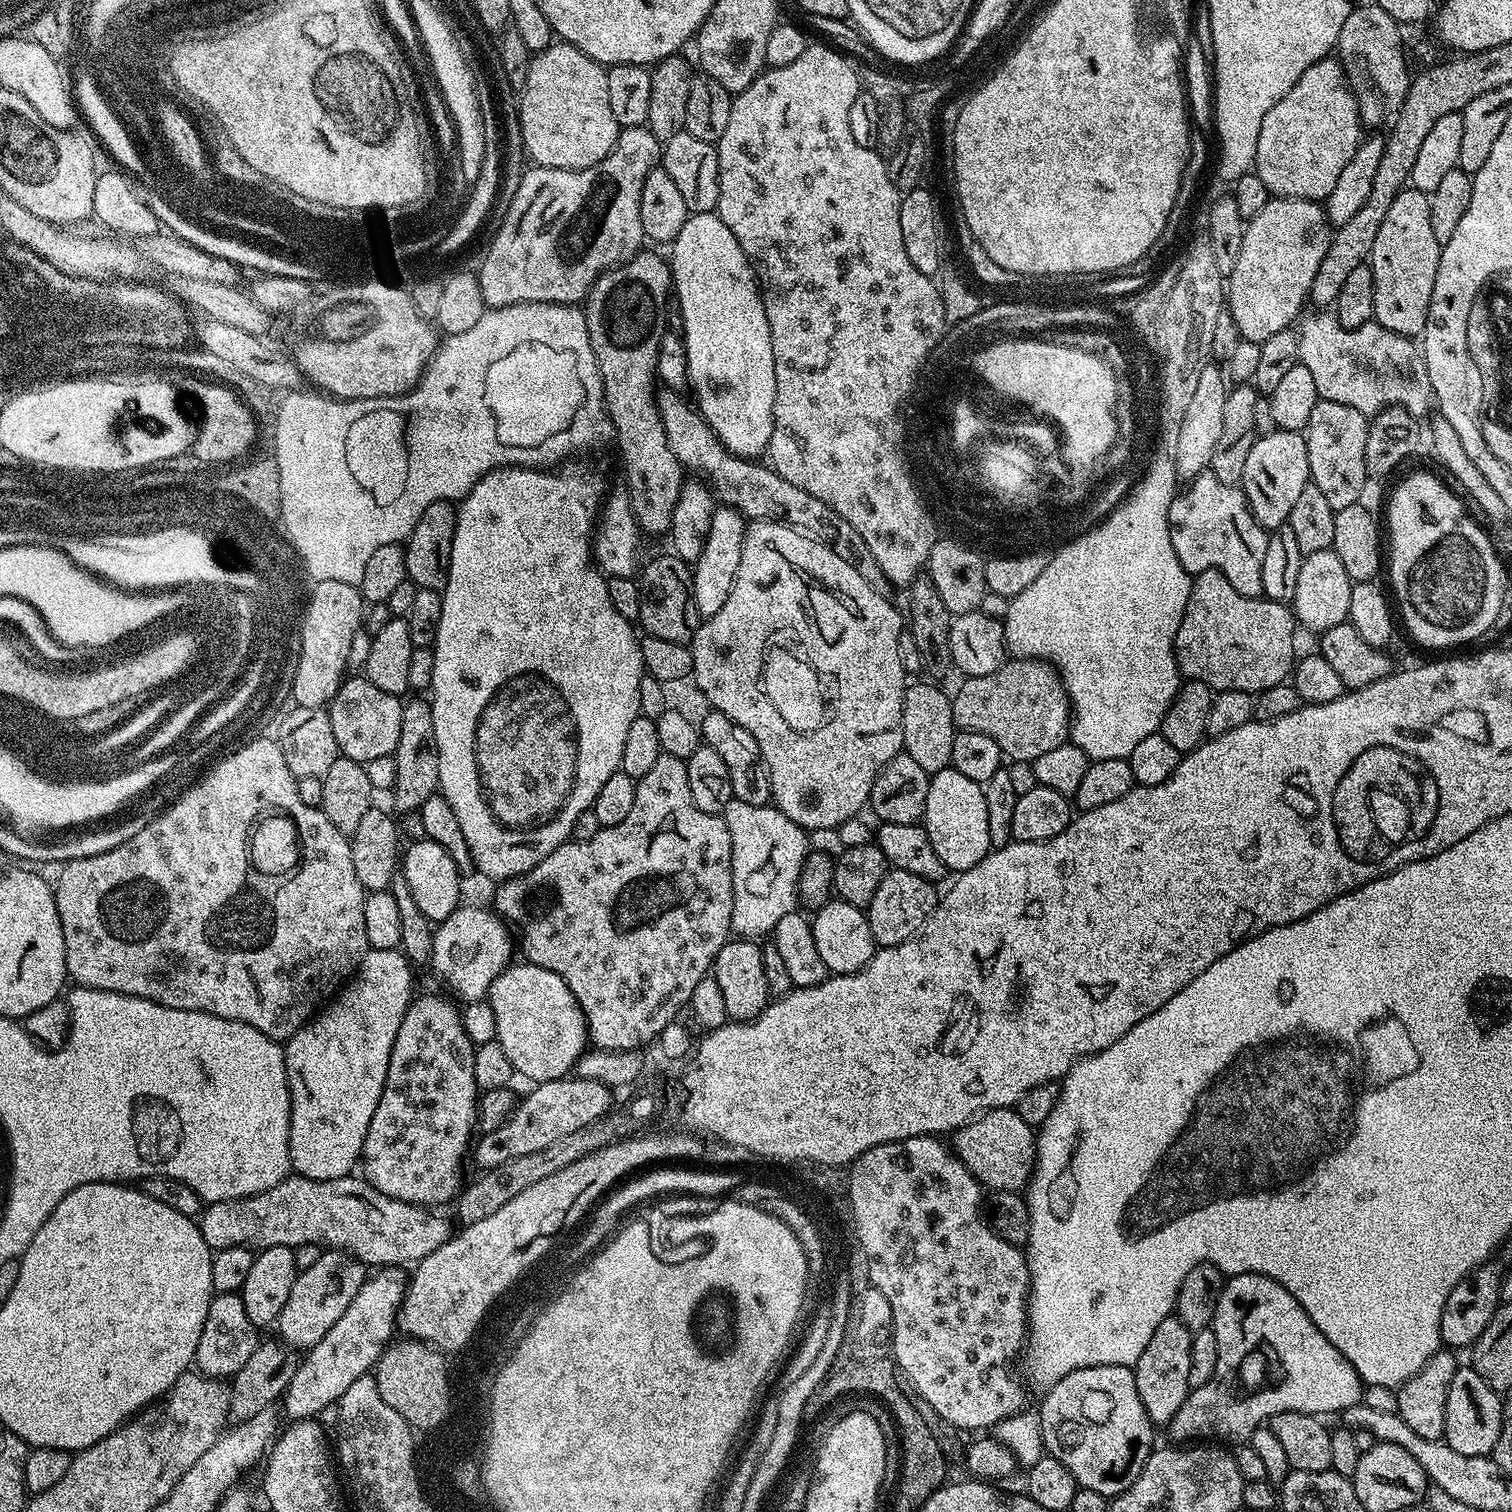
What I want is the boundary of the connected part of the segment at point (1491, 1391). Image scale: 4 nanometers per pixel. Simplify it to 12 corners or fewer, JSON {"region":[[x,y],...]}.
{"region":[[1471,1366],[1446,1390],[1444,1443],[1491,1456],[1502,1396]]}

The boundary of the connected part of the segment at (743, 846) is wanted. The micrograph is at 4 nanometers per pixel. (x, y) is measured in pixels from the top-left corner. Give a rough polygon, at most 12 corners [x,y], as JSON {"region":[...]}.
{"region":[[733,798],[732,932],[797,911],[809,833]]}

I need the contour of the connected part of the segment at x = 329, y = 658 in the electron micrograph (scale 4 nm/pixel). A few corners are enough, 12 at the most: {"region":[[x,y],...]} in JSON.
{"region":[[357,585],[312,593],[308,652],[297,663],[299,708],[331,704],[365,619]]}

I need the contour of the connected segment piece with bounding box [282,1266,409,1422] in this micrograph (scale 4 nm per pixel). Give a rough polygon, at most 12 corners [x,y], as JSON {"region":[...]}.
{"region":[[371,1273],[346,1314],[307,1349],[282,1397],[316,1418],[375,1369],[409,1277]]}

